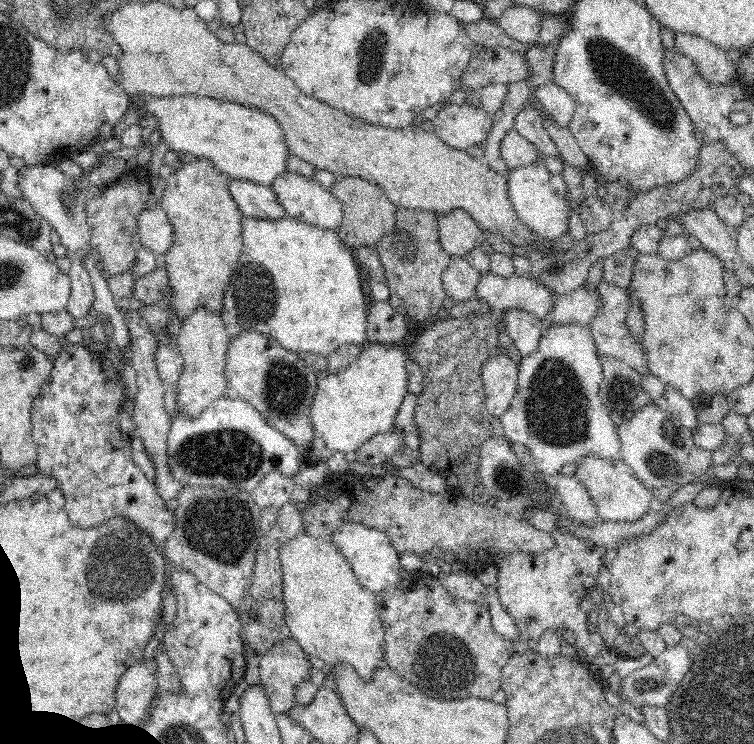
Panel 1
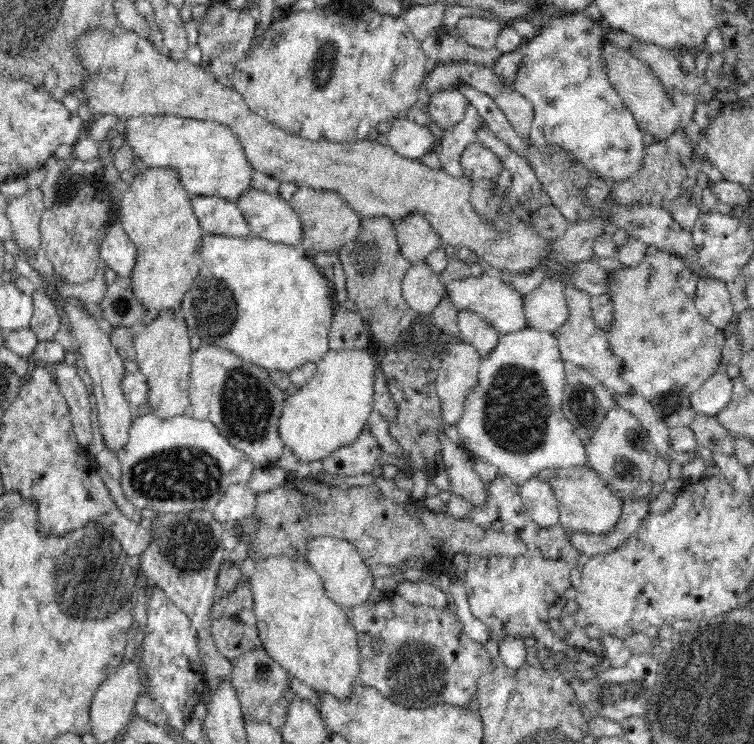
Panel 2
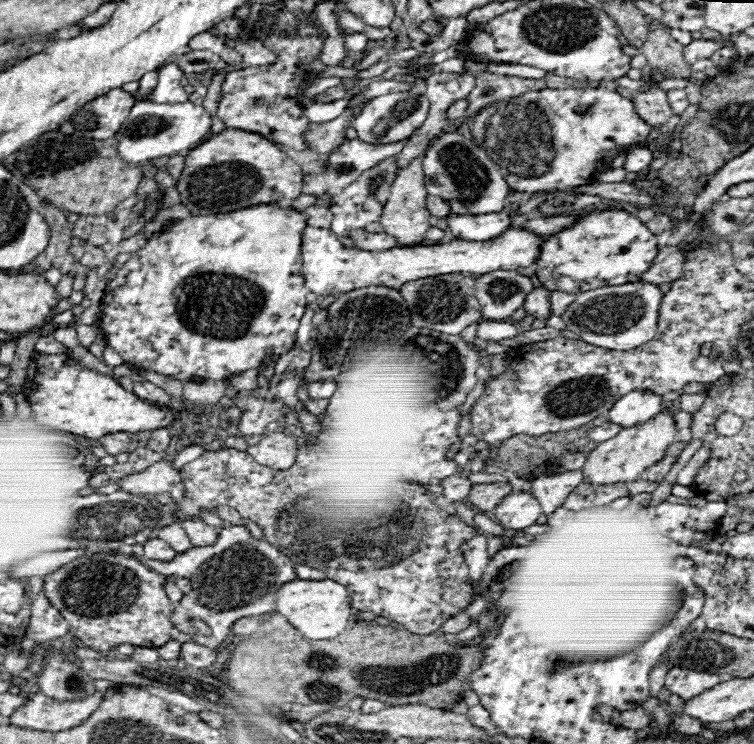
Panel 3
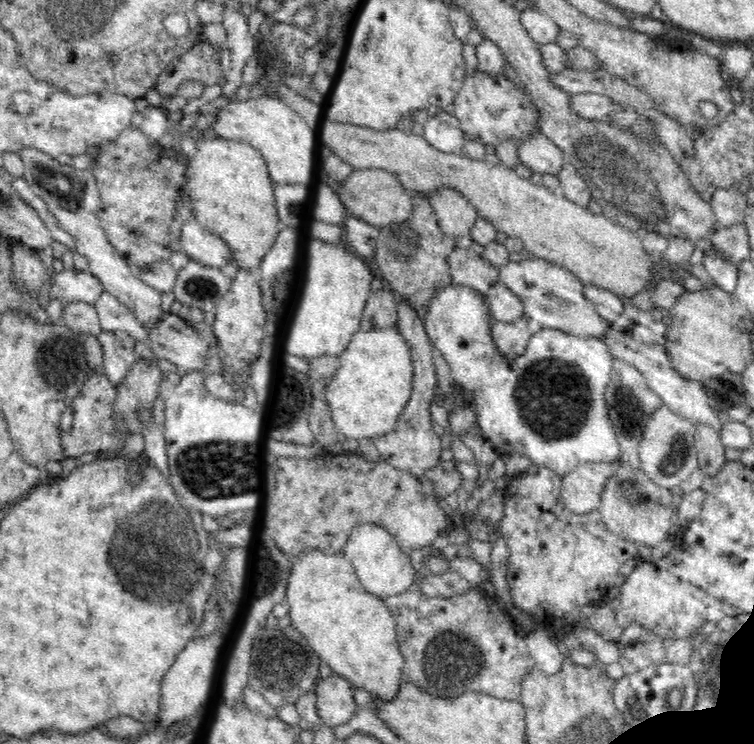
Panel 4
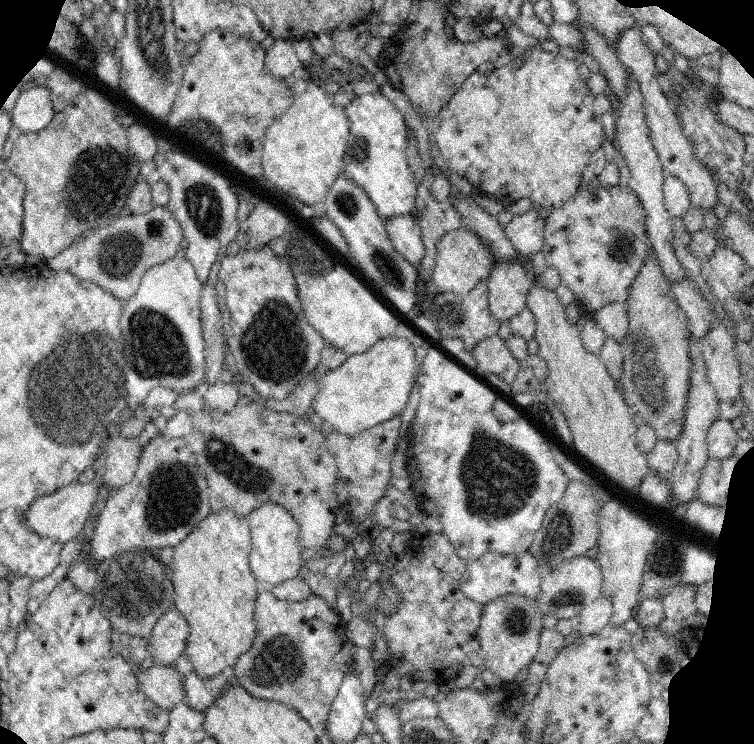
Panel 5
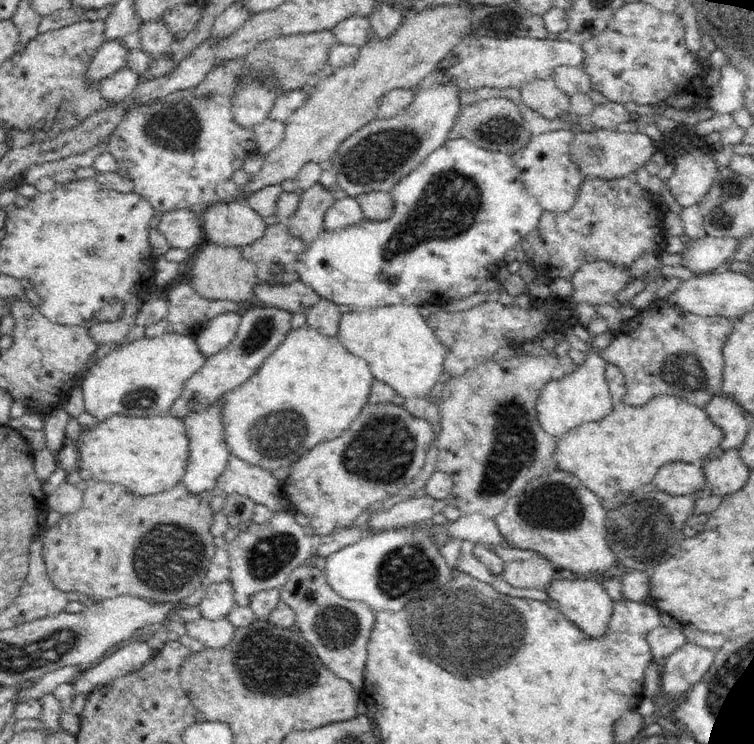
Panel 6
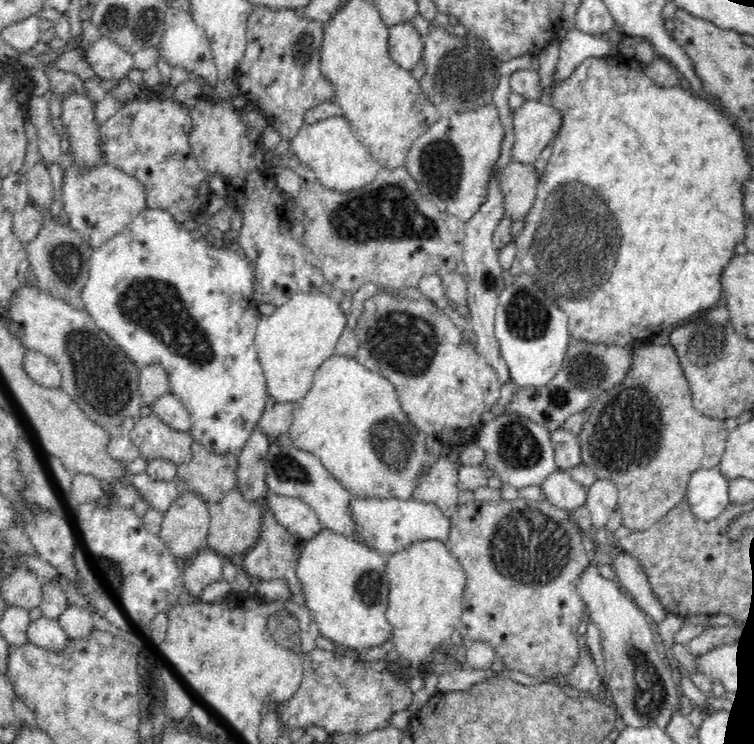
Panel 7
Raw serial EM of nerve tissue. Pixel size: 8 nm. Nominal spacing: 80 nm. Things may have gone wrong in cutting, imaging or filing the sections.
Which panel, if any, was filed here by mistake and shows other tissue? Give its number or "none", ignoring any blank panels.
3

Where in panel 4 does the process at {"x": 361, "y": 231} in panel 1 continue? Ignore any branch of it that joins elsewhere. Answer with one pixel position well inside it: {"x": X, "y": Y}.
{"x": 373, "y": 195}

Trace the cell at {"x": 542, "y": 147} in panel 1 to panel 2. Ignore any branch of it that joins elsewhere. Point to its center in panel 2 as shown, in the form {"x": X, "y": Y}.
{"x": 526, "y": 184}

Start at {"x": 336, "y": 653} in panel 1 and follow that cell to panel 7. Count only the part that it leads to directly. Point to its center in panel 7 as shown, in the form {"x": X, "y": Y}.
{"x": 380, "y": 99}

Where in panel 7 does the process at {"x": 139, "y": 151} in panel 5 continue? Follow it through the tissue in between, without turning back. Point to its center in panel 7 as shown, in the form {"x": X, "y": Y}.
{"x": 601, "y": 495}

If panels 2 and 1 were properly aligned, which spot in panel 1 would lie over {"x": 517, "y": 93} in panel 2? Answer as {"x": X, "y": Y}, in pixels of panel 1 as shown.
{"x": 567, "y": 86}

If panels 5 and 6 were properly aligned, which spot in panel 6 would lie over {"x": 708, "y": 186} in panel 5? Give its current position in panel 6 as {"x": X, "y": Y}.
{"x": 97, "y": 62}

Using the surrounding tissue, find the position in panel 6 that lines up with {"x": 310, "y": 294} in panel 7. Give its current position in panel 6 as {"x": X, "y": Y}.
{"x": 440, "y": 358}

